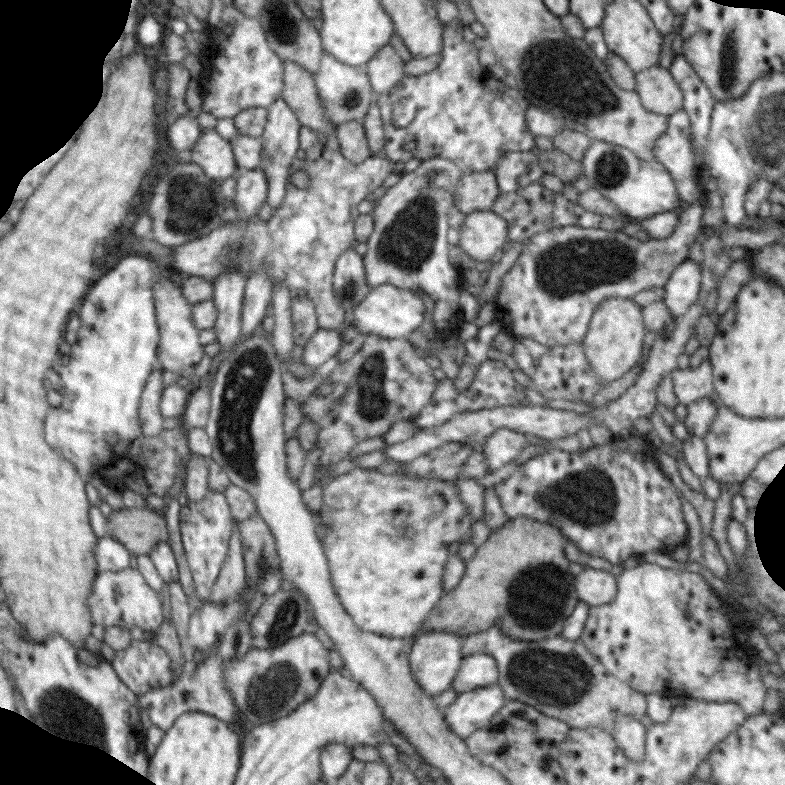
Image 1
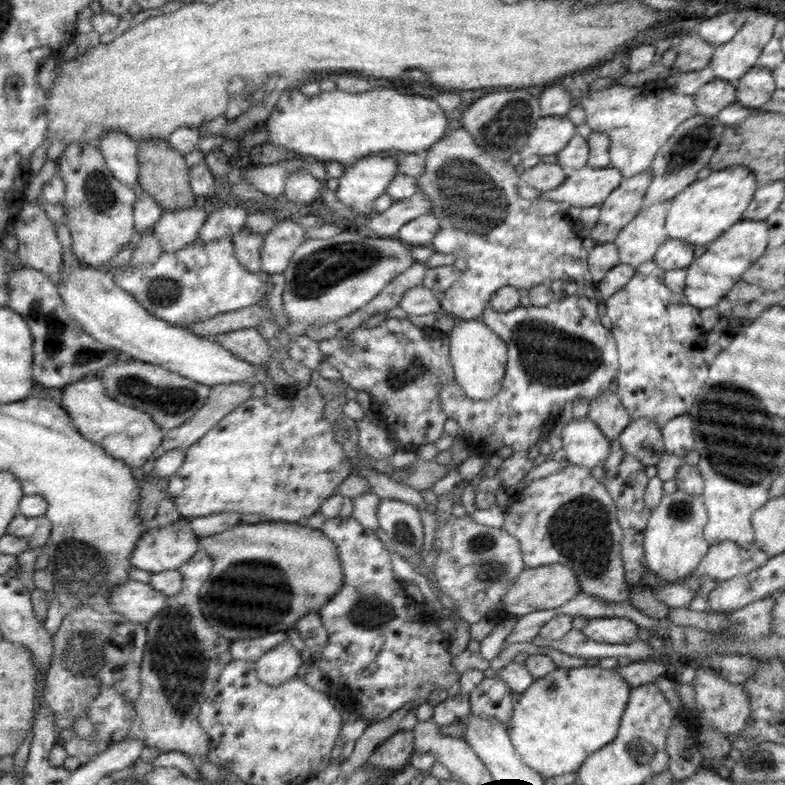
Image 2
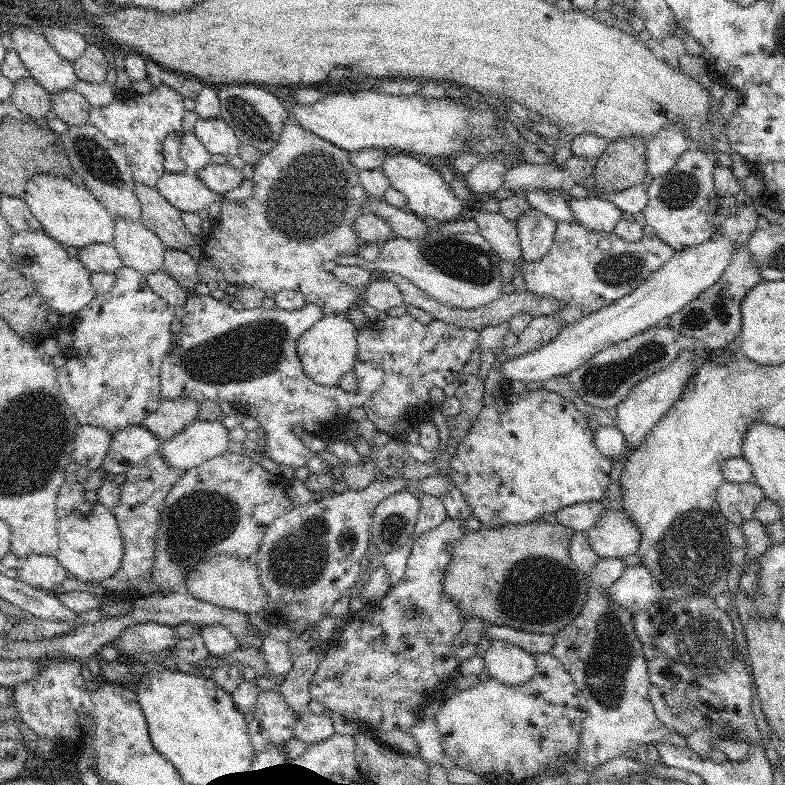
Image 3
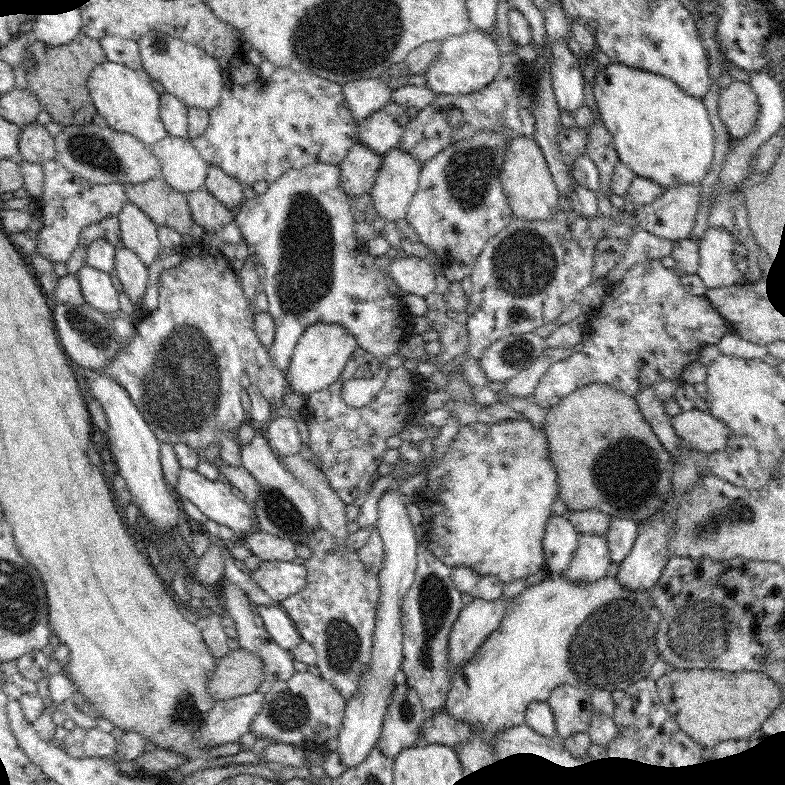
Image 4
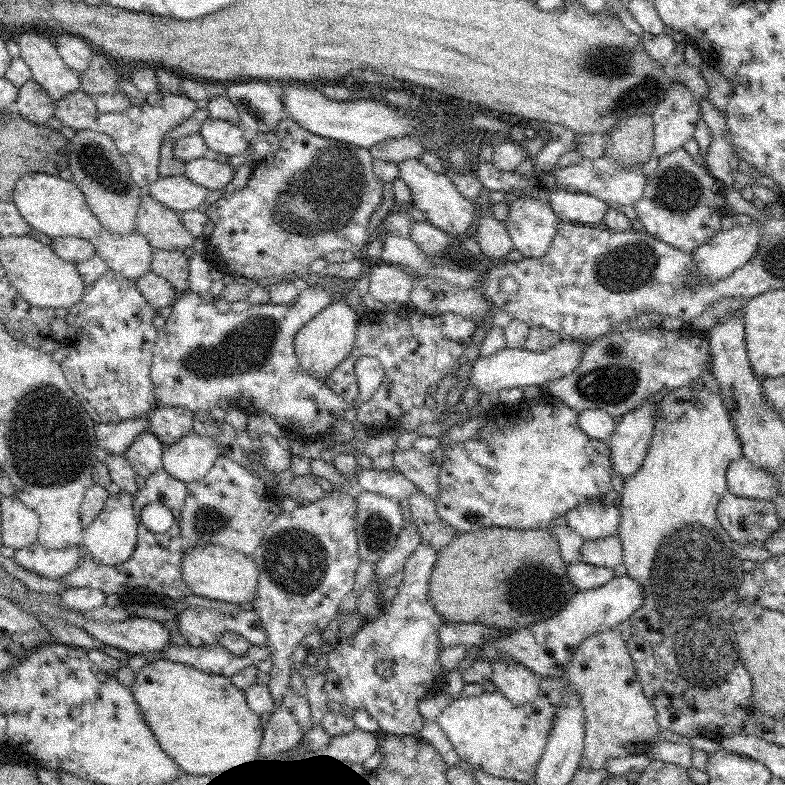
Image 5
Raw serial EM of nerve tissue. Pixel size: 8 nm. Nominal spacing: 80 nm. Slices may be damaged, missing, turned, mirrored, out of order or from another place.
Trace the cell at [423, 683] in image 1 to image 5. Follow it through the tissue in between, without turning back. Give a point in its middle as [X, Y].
[609, 552]

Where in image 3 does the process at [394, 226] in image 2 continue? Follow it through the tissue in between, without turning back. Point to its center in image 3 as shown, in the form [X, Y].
[407, 225]

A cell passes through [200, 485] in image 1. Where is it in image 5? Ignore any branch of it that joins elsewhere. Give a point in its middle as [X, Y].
[493, 236]

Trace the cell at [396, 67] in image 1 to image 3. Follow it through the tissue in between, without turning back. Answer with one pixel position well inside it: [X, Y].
[104, 258]

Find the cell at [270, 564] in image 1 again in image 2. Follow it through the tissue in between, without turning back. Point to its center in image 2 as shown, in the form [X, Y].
[247, 344]

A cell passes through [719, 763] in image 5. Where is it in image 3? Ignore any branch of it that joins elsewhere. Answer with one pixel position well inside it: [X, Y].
[747, 784]

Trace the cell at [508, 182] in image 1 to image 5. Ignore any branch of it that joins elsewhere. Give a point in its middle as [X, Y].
[144, 457]

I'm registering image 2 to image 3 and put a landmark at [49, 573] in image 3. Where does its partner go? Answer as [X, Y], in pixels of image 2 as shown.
[716, 562]

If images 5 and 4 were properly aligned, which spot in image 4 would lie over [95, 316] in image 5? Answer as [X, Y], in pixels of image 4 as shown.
[238, 118]

